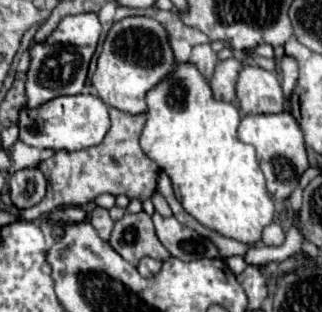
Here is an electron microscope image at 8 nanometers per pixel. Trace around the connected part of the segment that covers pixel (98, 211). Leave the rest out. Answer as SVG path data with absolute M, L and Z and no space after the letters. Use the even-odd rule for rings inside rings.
M94 207L92 213L90 213L90 223L92 223L92 227L96 229L96 233L100 235L102 241L108 241L108 239L110 239L110 231L112 231L112 227L114 227L114 221L110 219L108 209Z

